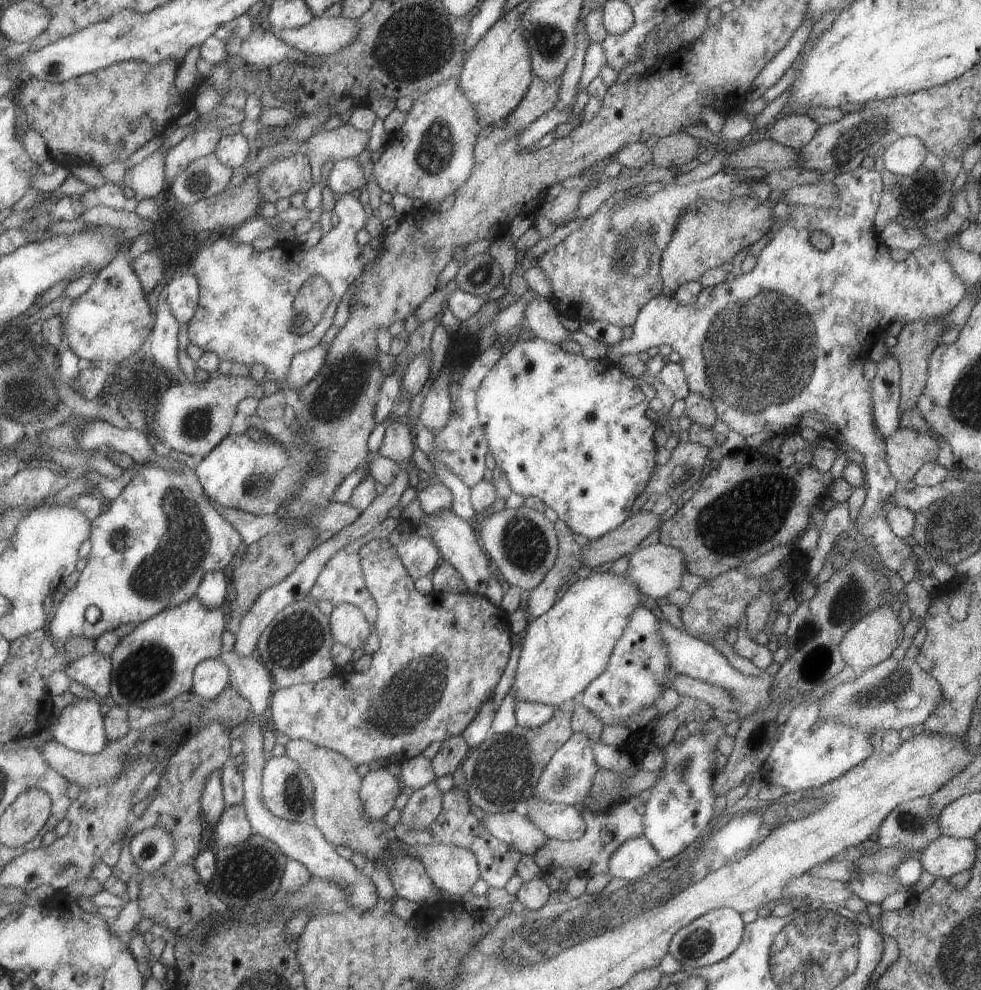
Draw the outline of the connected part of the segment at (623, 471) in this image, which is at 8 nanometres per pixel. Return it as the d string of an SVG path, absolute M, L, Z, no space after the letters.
M534 338L527 341L517 341L507 354L503 354L491 366L491 370L481 380L476 391L476 414L487 442L488 452L493 457L496 466L503 472L510 490L522 499L533 496L533 498L541 500L547 508L550 508L559 516L560 522L565 522L574 533L588 540L600 538L603 534L620 526L630 516L631 504L637 496L644 492L649 474L656 466L654 462L656 445L653 441L653 434L657 425L649 413L648 400L636 385L637 379L625 376L619 368L616 368L614 363L569 354L569 352L561 350L557 343Z

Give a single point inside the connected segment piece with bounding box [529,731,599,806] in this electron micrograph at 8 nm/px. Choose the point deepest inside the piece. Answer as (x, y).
(566, 780)

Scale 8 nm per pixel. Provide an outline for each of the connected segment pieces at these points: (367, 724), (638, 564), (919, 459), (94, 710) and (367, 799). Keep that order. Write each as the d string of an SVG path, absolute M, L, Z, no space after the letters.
M370 539L358 551L358 560L360 563L362 578L365 589L371 596L376 606L376 620L372 625L375 634L379 640L378 650L371 655L371 665L366 672L355 672L353 669L346 668L342 671L335 672L330 678L319 680L315 683L302 683L292 685L285 689L278 689L271 696L271 704L269 704L269 712L271 719L269 726L274 732L279 732L289 739L304 739L316 746L337 752L341 754L353 767L359 765L369 765L370 762L381 759L388 763L395 762L402 764L409 758L421 755L423 750L434 741L443 741L447 738L462 735L464 730L470 726L478 717L479 708L490 700L494 689L507 665L511 646L511 632L509 628L508 615L503 613L499 606L492 604L485 596L477 594L451 594L449 600L449 608L443 608L443 604L439 602L438 595L431 592L429 595L420 594L414 588L414 580L406 574L405 568L399 559L394 547L382 539Z
M660 543L651 544L645 548L636 548L630 552L627 563L625 574L628 580L637 588L637 591L653 599L665 598L670 591L680 587L681 576L686 573L681 552L677 548Z
M899 427L883 442L887 469L891 477L903 486L914 478L923 464L936 458L937 444L927 430L923 433Z
M96 697L79 699L63 708L61 714L51 717L51 736L62 746L74 752L93 755L98 754L106 746L104 723L99 714Z
M387 769L368 771L360 782L360 806L369 821L381 821L393 807L401 784Z

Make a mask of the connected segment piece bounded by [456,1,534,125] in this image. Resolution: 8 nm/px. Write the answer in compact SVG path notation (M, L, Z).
M529 1L521 2L502 15L472 47L462 64L462 70L456 79L458 90L469 102L477 122L488 118L488 125L502 125L519 105L534 78L528 47L520 28L520 15L528 8L528 4Z

